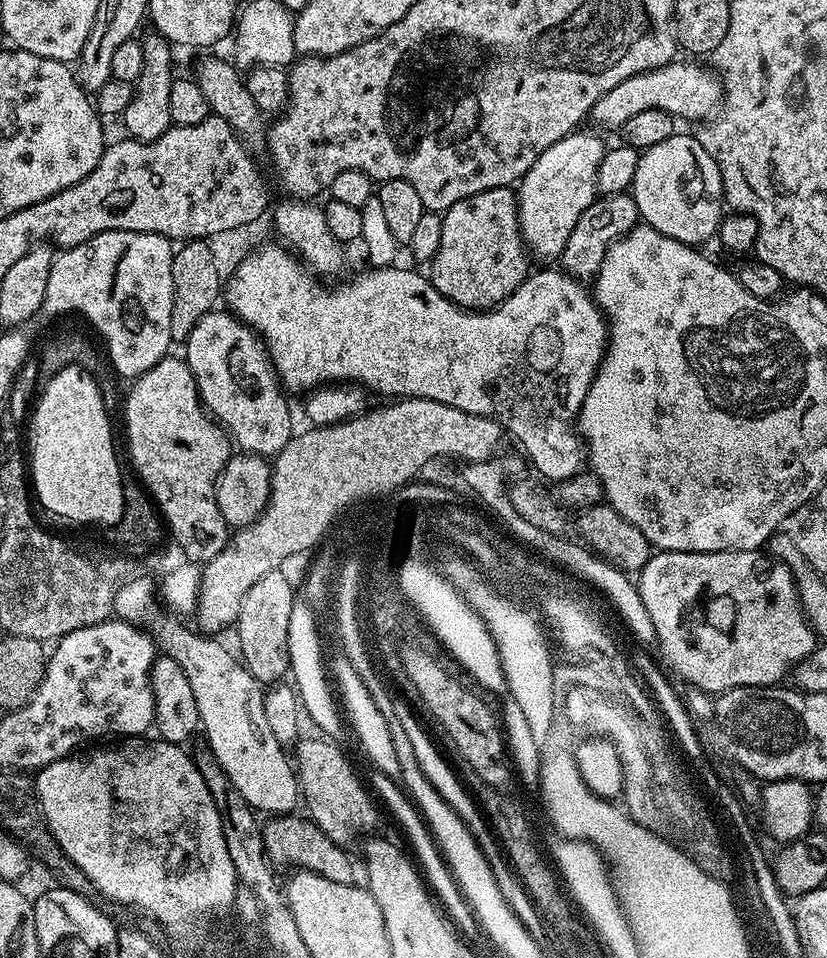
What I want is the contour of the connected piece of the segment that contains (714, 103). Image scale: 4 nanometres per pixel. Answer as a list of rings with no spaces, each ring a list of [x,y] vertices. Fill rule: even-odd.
[[[673,62],[655,68],[653,72],[643,72],[637,76],[626,78],[614,90],[606,90],[598,102],[594,102],[590,113],[595,127],[600,130],[604,128],[623,129],[634,114],[642,114],[642,110],[662,110],[667,116],[684,120],[700,120],[704,122],[709,119],[721,107],[722,104],[722,81],[711,67],[703,68],[703,63],[680,64]],[[712,112],[712,113],[711,113]],[[681,116],[681,117],[680,117]]]

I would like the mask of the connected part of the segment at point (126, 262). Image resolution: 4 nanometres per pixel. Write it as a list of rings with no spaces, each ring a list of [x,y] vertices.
[[[110,230],[98,234],[94,238],[90,238],[86,243],[79,244],[73,248],[63,249],[53,259],[52,269],[50,270],[50,278],[46,282],[46,298],[44,299],[43,311],[49,312],[52,316],[60,316],[63,312],[81,312],[94,327],[100,331],[100,336],[104,339],[106,349],[106,357],[109,364],[112,365],[116,375],[120,378],[135,378],[143,374],[146,370],[150,370],[150,366],[154,366],[164,356],[169,355],[170,346],[173,347],[174,341],[170,334],[170,310],[174,306],[174,274],[172,273],[172,258],[174,255],[173,241],[167,240],[165,236],[159,236],[153,232],[127,232],[126,230]]]

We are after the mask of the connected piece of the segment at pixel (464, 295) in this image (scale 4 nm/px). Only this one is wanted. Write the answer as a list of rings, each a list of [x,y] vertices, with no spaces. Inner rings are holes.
[[[511,187],[482,190],[482,194],[470,194],[462,202],[454,202],[442,214],[442,239],[438,242],[438,254],[430,262],[432,284],[450,302],[469,310],[487,310],[501,304],[530,274],[530,253],[524,247],[520,223],[516,213],[516,193]]]

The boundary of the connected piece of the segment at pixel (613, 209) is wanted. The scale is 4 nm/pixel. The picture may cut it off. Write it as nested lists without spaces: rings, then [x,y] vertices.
[[[619,192],[613,196],[601,195],[584,211],[582,218],[578,218],[574,230],[570,230],[570,238],[566,238],[566,246],[558,257],[559,267],[578,281],[595,281],[612,243],[625,236],[639,223],[641,223],[640,211],[628,192]]]

